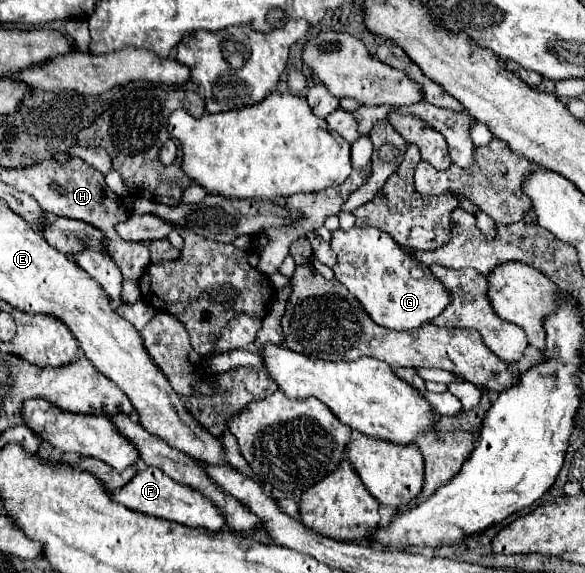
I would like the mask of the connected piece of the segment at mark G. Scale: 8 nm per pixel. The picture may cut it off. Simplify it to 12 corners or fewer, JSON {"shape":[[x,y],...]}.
{"shape":[[374,228],[332,232],[334,278],[390,330],[448,304],[430,268]]}

